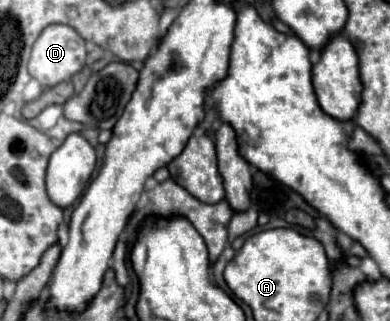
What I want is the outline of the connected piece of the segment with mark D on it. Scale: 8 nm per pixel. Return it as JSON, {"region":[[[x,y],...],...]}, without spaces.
{"region":[[[51,24],[41,32],[37,42],[33,44],[31,60],[29,60],[29,74],[35,80],[39,80],[43,88],[53,88],[59,82],[71,80],[71,76],[83,68],[85,56],[87,56],[85,40],[73,28],[63,26],[63,24]]]}

